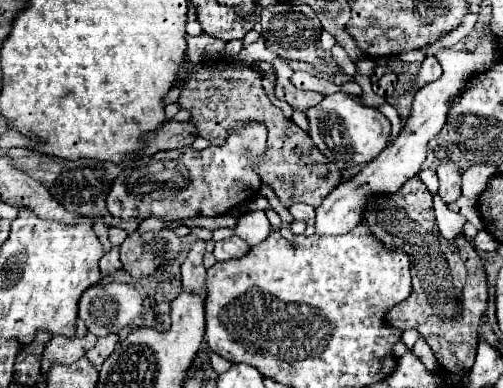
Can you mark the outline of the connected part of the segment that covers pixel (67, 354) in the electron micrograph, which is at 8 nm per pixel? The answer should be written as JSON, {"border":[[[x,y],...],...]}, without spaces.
{"border":[[[87,334],[83,338],[67,338],[67,336],[53,336],[45,350],[43,350],[43,360],[41,360],[41,372],[47,372],[47,364],[59,362],[59,364],[71,364],[85,356],[89,348],[97,342],[97,336]]]}

